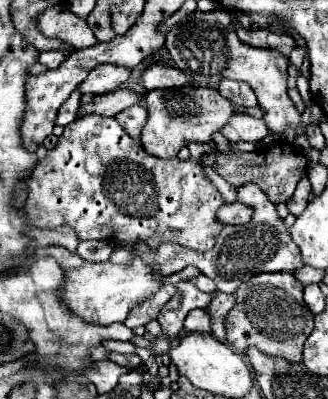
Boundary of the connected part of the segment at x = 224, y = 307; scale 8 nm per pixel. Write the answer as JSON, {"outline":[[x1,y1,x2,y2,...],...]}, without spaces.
{"outline":[[214,292,214,298,208,306,210,314,212,314,212,334,220,340,226,342,226,328,224,328,224,318,226,314,232,310,232,306,236,304,236,296,234,294,224,294,224,292]]}

